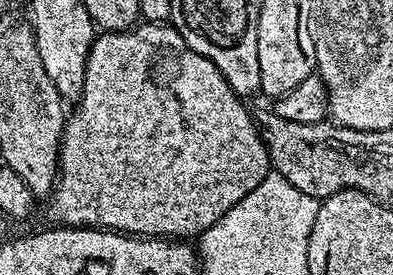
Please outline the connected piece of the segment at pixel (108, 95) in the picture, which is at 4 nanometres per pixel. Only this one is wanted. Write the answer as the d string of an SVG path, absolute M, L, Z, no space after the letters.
M149 22L139 23L137 26L124 32L107 32L95 35L94 44L90 47L88 54L88 62L86 63L86 73L84 74L84 90L77 98L73 105L72 111L66 117L66 129L62 132L62 148L58 151L58 179L55 183L52 195L49 197L50 216L55 225L65 226L68 228L101 228L103 230L113 230L123 234L137 234L142 238L197 238L203 232L207 232L213 224L220 222L220 218L224 218L224 214L228 214L228 210L232 210L232 206L236 206L236 202L240 202L240 198L244 198L248 194L252 194L252 190L256 190L256 186L260 186L260 182L264 182L264 178L270 175L272 171L269 150L263 140L263 134L260 131L255 117L245 108L243 97L232 90L232 86L224 78L224 74L220 74L220 70L213 62L204 54L196 54L196 50L192 50L184 42L182 35L178 33L178 29L169 23L152 24Z

